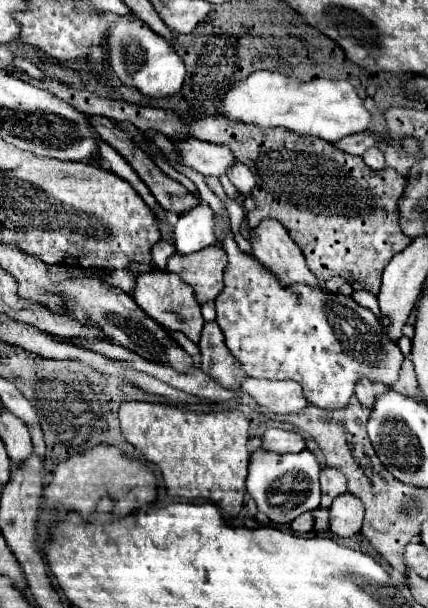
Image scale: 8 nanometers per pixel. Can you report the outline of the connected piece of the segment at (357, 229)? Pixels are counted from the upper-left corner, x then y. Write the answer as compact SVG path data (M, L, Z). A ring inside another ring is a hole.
M20 73L18 79L50 91L54 97L66 101L84 115L102 115L112 121L132 123L142 131L154 129L166 137L190 135L200 141L228 145L234 157L246 163L256 177L256 187L250 191L256 207L246 215L248 225L256 227L266 217L280 221L292 241L300 247L308 269L318 277L320 283L340 275L350 281L354 289L364 289L378 295L384 267L392 255L400 253L412 243L410 237L400 233L398 225L398 199L404 191L406 179L400 177L392 167L372 171L362 157L348 155L328 141L300 137L296 133L288 133L286 129L272 129L264 133L254 125L230 125L220 115L196 119L190 125L184 125L182 119L178 119L178 115L172 111L92 97L50 77L38 81L26 73Z

